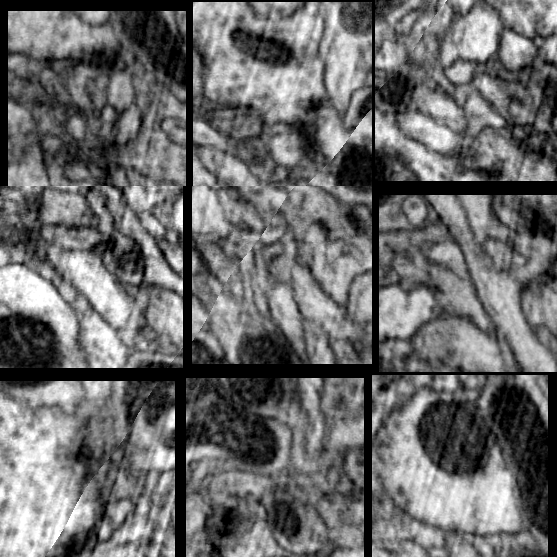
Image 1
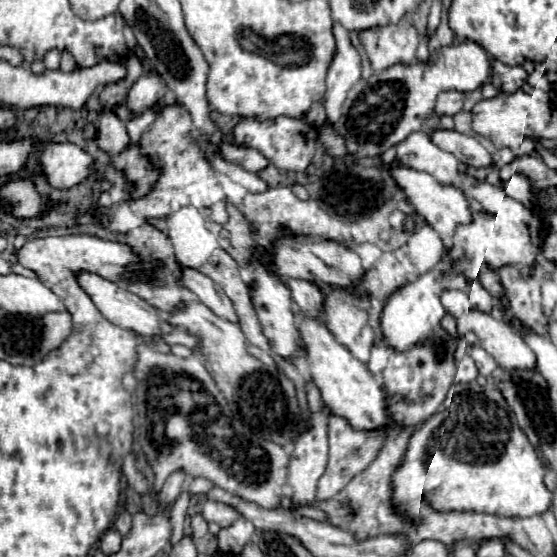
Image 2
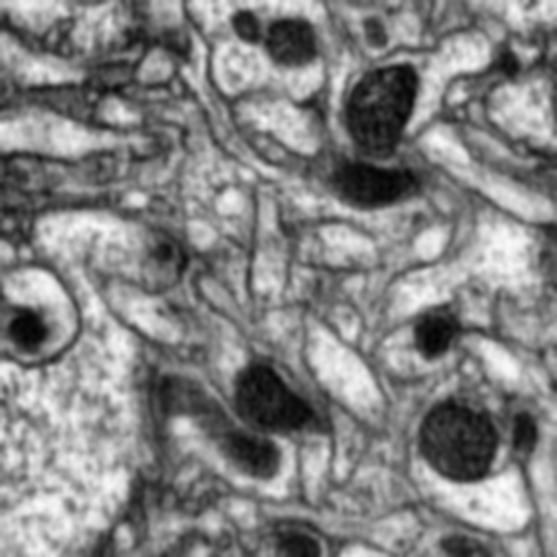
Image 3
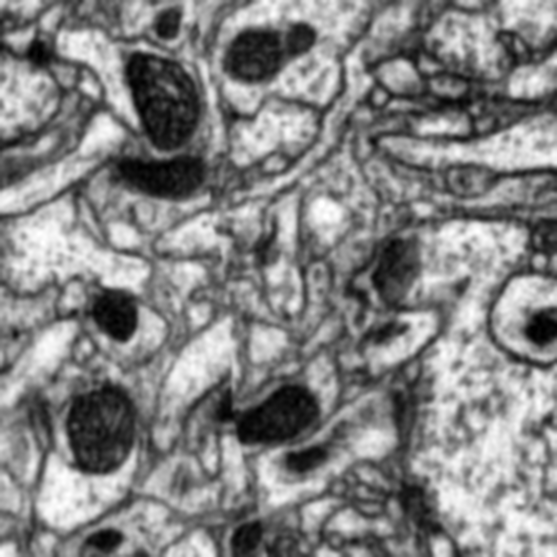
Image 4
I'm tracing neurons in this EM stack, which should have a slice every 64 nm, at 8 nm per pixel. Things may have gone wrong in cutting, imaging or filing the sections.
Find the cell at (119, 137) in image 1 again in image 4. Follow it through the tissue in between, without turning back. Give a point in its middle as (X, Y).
(396, 75)

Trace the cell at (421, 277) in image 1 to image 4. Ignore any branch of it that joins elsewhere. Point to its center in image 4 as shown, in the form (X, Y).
(73, 300)

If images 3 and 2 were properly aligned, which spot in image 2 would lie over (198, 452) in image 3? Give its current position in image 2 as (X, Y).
(191, 453)

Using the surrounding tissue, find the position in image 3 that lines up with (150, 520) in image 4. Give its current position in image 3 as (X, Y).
(409, 526)

